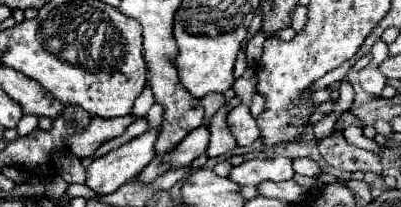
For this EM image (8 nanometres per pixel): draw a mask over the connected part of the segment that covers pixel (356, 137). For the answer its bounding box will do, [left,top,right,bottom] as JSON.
[343,124,383,156]

